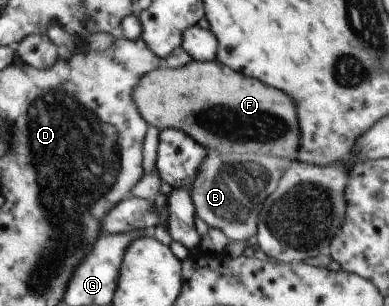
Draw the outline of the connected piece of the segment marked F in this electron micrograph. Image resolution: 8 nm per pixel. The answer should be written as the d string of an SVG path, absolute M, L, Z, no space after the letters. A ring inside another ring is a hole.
M216 59L210 62L191 60L178 68L161 66L141 78L133 93L140 114L151 127L171 128L191 136L201 147L229 153L275 155L281 159L295 160L300 145L299 110L295 103L281 91L261 83L261 80L233 71Z

